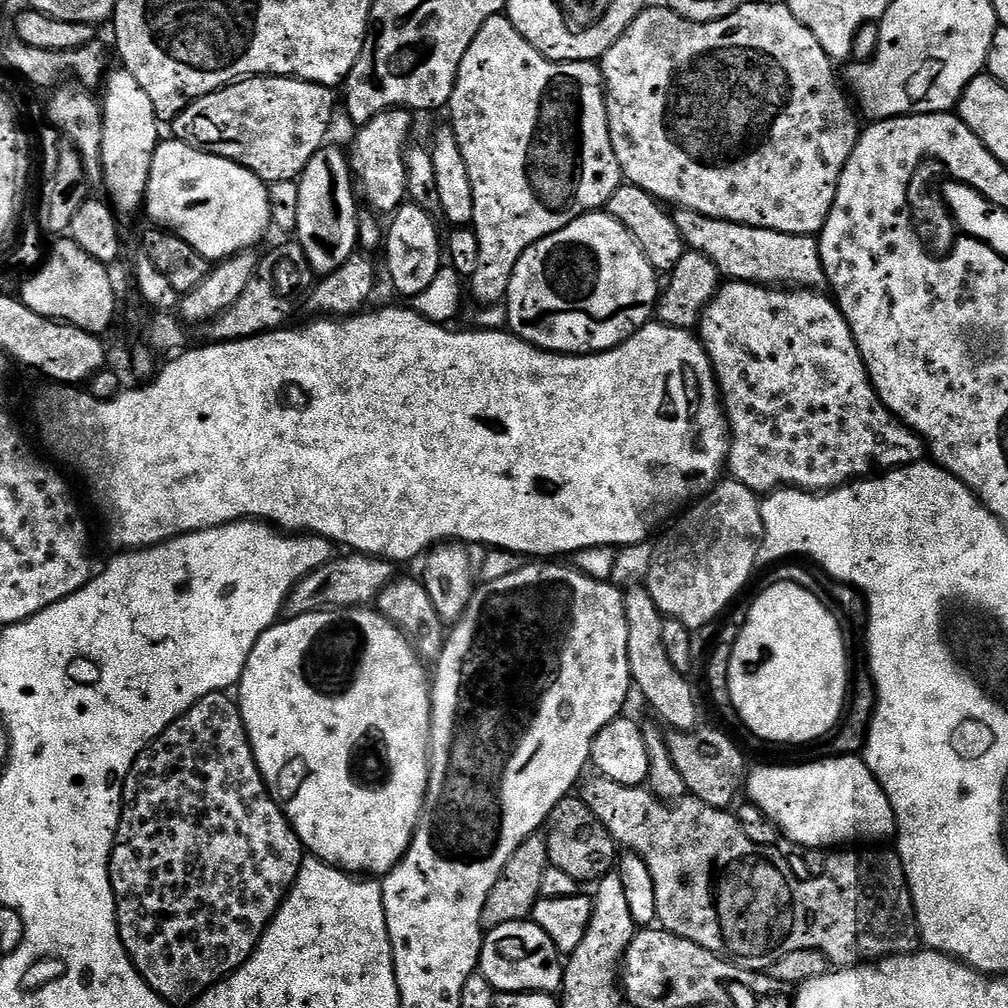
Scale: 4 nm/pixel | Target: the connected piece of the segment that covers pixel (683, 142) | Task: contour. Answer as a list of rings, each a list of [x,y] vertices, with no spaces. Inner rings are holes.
[[[744,2],[741,3],[738,11],[731,12],[729,16],[721,20],[711,20],[709,24],[699,24],[693,20],[687,20],[685,16],[679,16],[677,12],[673,12],[671,7],[668,6],[664,6],[664,8],[652,8],[652,6],[648,6],[645,7],[643,12],[639,12],[636,15],[634,22],[630,22],[630,26],[626,26],[622,38],[618,38],[618,42],[614,42],[614,46],[610,46],[610,50],[606,50],[606,54],[600,57],[598,63],[600,66],[600,74],[604,79],[604,101],[606,102],[606,114],[608,115],[610,142],[614,146],[614,154],[618,158],[623,179],[627,181],[627,183],[646,190],[655,200],[659,200],[665,205],[673,206],[672,204],[676,204],[675,207],[677,209],[685,208],[686,210],[694,210],[698,214],[706,214],[710,218],[729,220],[735,224],[745,224],[746,226],[765,228],[766,230],[778,230],[782,234],[794,234],[795,236],[816,236],[822,231],[826,218],[834,206],[836,187],[840,181],[840,175],[846,166],[846,162],[850,158],[850,154],[854,150],[856,141],[860,138],[862,128],[861,125],[856,125],[857,113],[854,111],[854,108],[854,113],[852,113],[852,108],[848,105],[849,97],[846,95],[845,89],[838,79],[838,72],[832,69],[835,68],[834,62],[828,57],[826,50],[822,50],[818,38],[814,38],[814,34],[810,34],[810,30],[806,26],[802,26],[802,22],[798,22],[798,18],[795,14],[788,9],[787,3],[748,4],[748,2]]]

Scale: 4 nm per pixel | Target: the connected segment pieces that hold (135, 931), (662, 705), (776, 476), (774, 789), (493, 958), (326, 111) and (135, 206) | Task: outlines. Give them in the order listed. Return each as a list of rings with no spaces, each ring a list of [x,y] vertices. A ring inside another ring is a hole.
[[[227,691],[211,692],[194,702],[190,710],[183,712],[157,740],[153,740],[142,750],[142,754],[132,763],[132,773],[123,780],[124,798],[120,809],[120,825],[116,831],[116,842],[112,846],[110,865],[112,893],[116,896],[116,921],[120,927],[124,949],[128,952],[132,965],[140,971],[140,977],[172,1006],[191,1005],[207,988],[232,975],[252,955],[264,929],[288,897],[288,891],[298,878],[306,859],[304,845],[292,829],[292,823],[284,817],[280,805],[272,799],[272,794],[258,770],[240,713],[240,705],[228,695]]]
[[[632,586],[623,595],[628,623],[626,650],[635,691],[644,695],[645,702],[661,716],[659,719],[665,725],[669,724],[669,729],[691,730],[697,727],[696,696],[692,693],[691,682],[687,680],[689,677],[674,667],[670,662],[670,654],[666,654],[666,646],[662,646],[662,626],[665,617],[660,615],[647,587]]]
[[[728,280],[716,289],[715,298],[700,316],[698,339],[704,345],[708,361],[712,364],[712,372],[716,376],[716,387],[720,390],[720,399],[730,433],[726,468],[731,479],[746,485],[751,492],[771,494],[785,488],[823,494],[834,488],[843,488],[849,482],[859,482],[865,478],[875,477],[877,474],[890,472],[894,468],[909,468],[912,464],[921,463],[925,459],[925,441],[921,440],[912,429],[907,428],[880,401],[874,386],[868,381],[864,359],[854,342],[854,334],[846,318],[827,295],[826,297],[820,295],[824,294],[816,290],[781,290],[776,286],[747,284],[745,280]]]
[[[856,754],[827,759],[821,764],[796,764],[793,768],[764,764],[753,772],[751,769],[746,776],[747,799],[764,809],[781,833],[801,849],[832,850],[859,836],[864,840],[895,837],[898,829],[890,798],[863,759]]]
[[[531,919],[506,922],[497,928],[487,929],[484,945],[480,951],[479,971],[502,992],[546,992],[556,994],[564,982],[562,954],[550,942],[550,934],[542,926],[533,924]]]
[[[249,76],[245,79],[236,81],[235,84],[228,84],[224,88],[219,88],[216,92],[211,92],[205,96],[199,96],[197,100],[193,100],[191,104],[185,106],[185,108],[180,111],[180,115],[177,116],[175,120],[171,121],[171,135],[184,144],[194,146],[198,150],[209,152],[218,158],[232,160],[235,164],[240,164],[246,170],[253,172],[260,180],[275,186],[275,184],[282,183],[283,180],[295,181],[300,173],[303,172],[304,167],[310,162],[310,158],[314,158],[314,154],[319,148],[325,147],[327,140],[324,139],[327,138],[328,127],[332,124],[332,111],[334,111],[335,108],[338,108],[337,97],[335,100],[332,95],[334,95],[333,89],[322,86],[321,84],[315,84],[309,80],[295,80],[292,76]]]
[[[120,66],[117,72],[109,71],[102,84],[102,111],[104,129],[102,130],[102,162],[104,163],[103,187],[108,187],[110,203],[117,213],[136,212],[145,207],[148,183],[150,182],[150,162],[154,158],[154,150],[161,143],[161,121],[156,118],[156,107],[150,98],[146,98],[146,90],[138,86],[138,78],[130,74],[128,69]]]

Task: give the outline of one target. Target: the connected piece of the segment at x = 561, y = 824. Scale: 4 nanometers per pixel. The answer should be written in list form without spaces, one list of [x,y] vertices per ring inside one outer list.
[[[570,794],[554,806],[546,821],[546,839],[549,865],[570,874],[570,878],[574,878],[577,885],[595,885],[617,867],[616,840],[579,795]]]

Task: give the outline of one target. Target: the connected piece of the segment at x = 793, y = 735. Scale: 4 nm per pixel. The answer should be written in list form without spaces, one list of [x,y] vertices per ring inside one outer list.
[[[772,584],[752,605],[748,608],[748,617],[740,628],[736,640],[732,644],[732,657],[730,658],[730,670],[728,671],[728,689],[732,699],[732,707],[735,715],[740,715],[740,720],[760,740],[769,740],[772,744],[808,744],[811,740],[820,740],[829,735],[840,715],[844,713],[844,702],[850,691],[850,671],[848,672],[848,648],[846,637],[840,631],[840,624],[831,607],[815,591],[803,588],[800,584]]]

